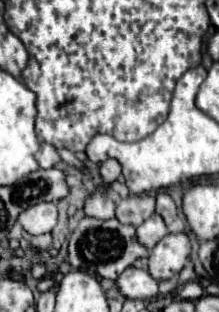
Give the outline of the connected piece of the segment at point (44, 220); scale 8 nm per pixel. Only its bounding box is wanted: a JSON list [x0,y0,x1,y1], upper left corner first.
[18,202,58,234]

